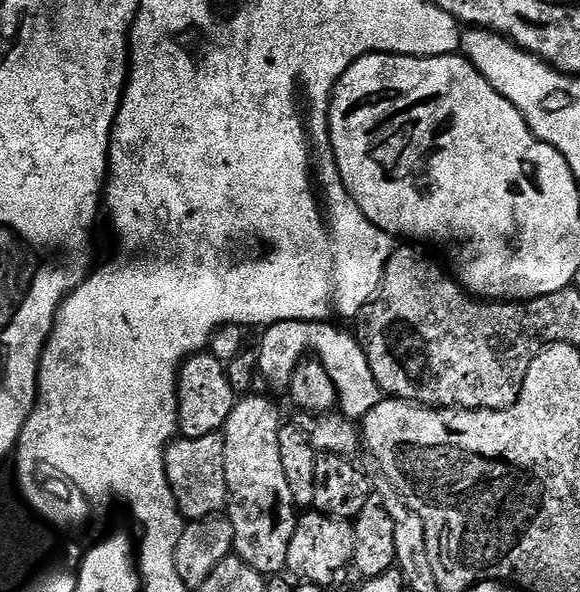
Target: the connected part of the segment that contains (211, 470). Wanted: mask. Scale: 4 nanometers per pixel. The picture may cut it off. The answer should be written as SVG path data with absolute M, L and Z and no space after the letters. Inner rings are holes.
M220 433L205 434L205 438L183 436L172 440L167 446L165 470L179 510L188 521L206 520L226 509L229 501L225 482L225 442Z

